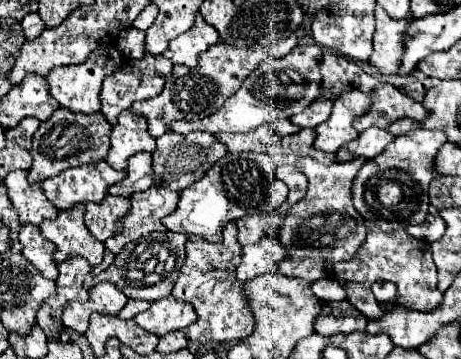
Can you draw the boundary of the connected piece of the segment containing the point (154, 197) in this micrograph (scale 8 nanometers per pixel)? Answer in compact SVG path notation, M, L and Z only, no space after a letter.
M152 185L148 191L134 193L130 197L130 205L132 207L128 211L128 217L122 217L122 231L104 243L112 253L120 253L122 247L136 237L144 237L152 231L166 231L162 217L176 211L178 193Z

